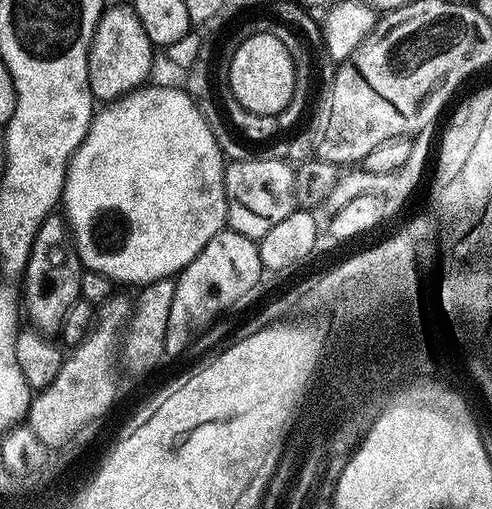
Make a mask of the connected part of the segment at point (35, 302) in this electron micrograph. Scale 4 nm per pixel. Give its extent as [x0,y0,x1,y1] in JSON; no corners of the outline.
[22,214,82,334]

